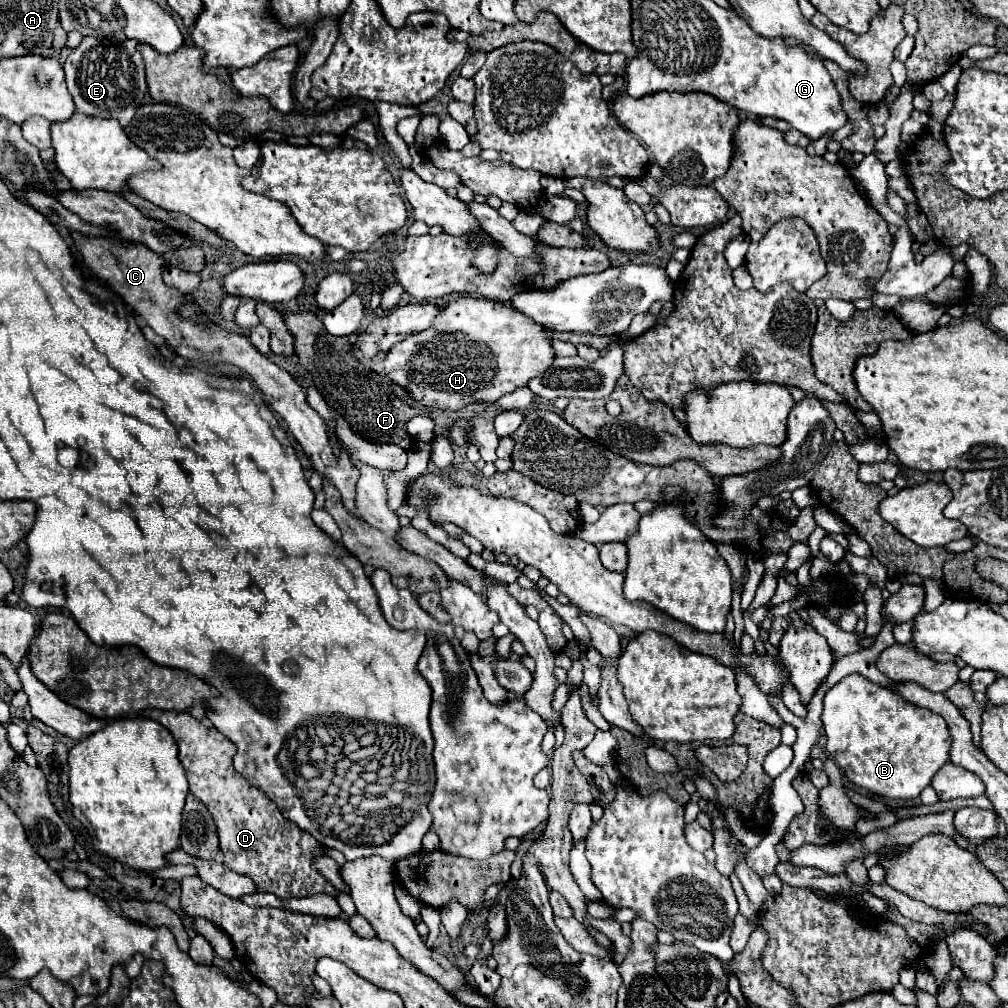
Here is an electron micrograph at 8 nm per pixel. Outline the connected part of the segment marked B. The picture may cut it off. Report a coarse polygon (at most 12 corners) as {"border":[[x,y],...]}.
{"border":[[860,674],[826,692],[826,752],[856,788],[916,798],[940,716]]}

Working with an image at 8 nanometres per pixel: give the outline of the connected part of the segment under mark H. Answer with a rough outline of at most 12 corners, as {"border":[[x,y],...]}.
{"border":[[460,296],[390,348],[426,410],[492,404],[554,360],[544,328]]}

